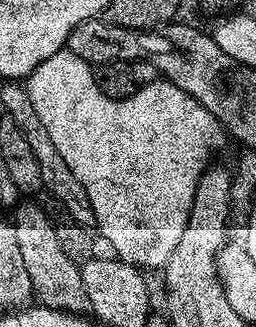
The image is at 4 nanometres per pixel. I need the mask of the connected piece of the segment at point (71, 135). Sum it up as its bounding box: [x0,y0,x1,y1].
[23,53,227,268]

